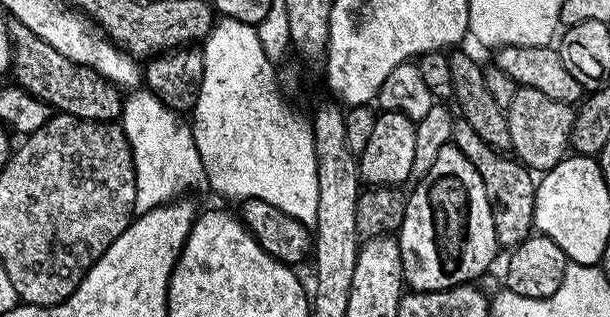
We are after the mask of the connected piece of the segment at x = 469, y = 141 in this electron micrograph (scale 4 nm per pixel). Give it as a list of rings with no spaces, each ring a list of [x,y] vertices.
[[[454,119],[451,142],[459,150],[463,150],[463,154],[467,154],[471,166],[479,170],[479,178],[483,178],[483,190],[487,190],[487,202],[491,206],[498,245],[505,250],[516,248],[534,231],[533,215],[537,190],[534,173],[512,155],[487,146],[487,142],[483,142],[483,138],[475,134],[471,122],[466,120]]]

